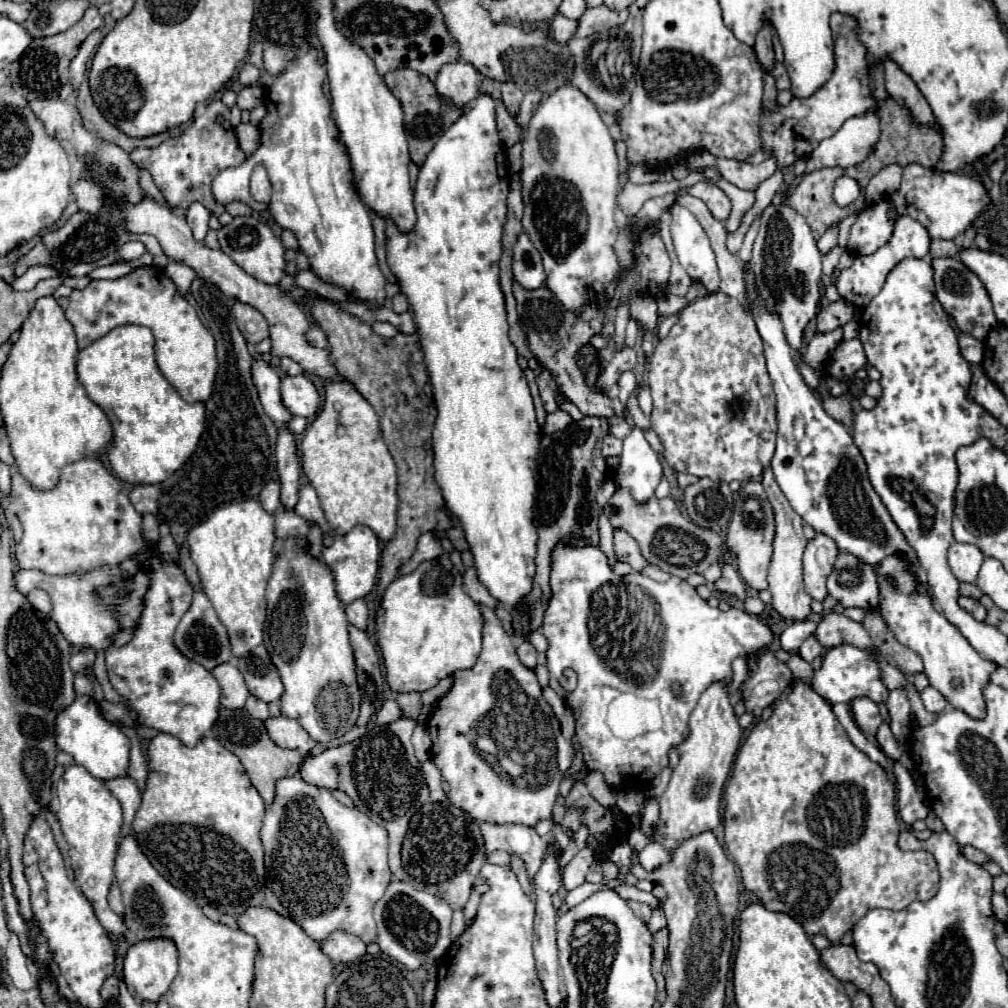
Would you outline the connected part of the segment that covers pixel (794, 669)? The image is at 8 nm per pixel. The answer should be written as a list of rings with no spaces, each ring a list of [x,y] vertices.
[[[793,655],[793,657],[787,661],[787,667],[791,669],[791,673],[793,673],[795,679],[805,681],[805,683],[811,683],[811,679],[813,679],[813,669],[811,669],[811,665],[809,665],[805,659],[801,659],[799,655]]]

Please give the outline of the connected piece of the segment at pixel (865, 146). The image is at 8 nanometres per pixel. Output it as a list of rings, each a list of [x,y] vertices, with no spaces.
[[[873,111],[861,117],[851,117],[843,123],[843,127],[835,135],[823,139],[813,149],[813,153],[807,157],[805,173],[813,173],[831,163],[833,167],[857,165],[869,155],[877,139],[879,139],[879,119]]]

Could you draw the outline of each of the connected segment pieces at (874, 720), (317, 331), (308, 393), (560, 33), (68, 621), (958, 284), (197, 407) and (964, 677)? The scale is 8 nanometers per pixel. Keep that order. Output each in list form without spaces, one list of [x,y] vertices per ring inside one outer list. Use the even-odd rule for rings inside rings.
[[[859,697],[859,699],[851,701],[851,709],[853,709],[853,717],[855,717],[855,723],[859,725],[859,729],[869,739],[873,739],[883,721],[879,715],[879,709],[877,709],[877,703],[873,703],[867,697]]]
[[[311,327],[307,331],[307,339],[315,347],[327,347],[327,335],[325,335],[325,331],[321,327]]]
[[[307,375],[285,377],[281,383],[281,395],[285,407],[293,415],[301,417],[315,417],[321,407],[321,393],[315,383]]]
[[[557,15],[555,19],[553,19],[553,27],[555,27],[555,39],[557,41],[567,41],[567,39],[571,39],[573,35],[575,35],[575,31],[577,31],[577,21],[571,21],[571,19],[567,19],[567,17],[563,17],[563,15]]]
[[[119,565],[115,567],[95,567],[89,571],[79,571],[75,575],[47,575],[43,571],[25,571],[19,569],[15,571],[15,581],[17,589],[27,595],[33,589],[43,589],[49,593],[53,611],[51,617],[59,625],[63,637],[79,649],[93,649],[93,651],[107,651],[111,647],[111,639],[121,631],[119,617],[115,613],[115,605],[105,605],[99,601],[97,591],[107,589],[107,587],[119,587],[117,595],[127,597],[131,593],[129,581],[131,575],[121,571]]]
[[[933,259],[931,261],[933,271],[935,271],[935,285],[937,285],[937,299],[943,305],[943,309],[955,319],[957,327],[961,333],[971,335],[979,341],[985,341],[987,333],[997,327],[997,319],[993,313],[993,305],[991,299],[987,295],[987,289],[983,287],[981,279],[969,271],[961,261],[957,259]]]
[[[115,327],[79,351],[77,377],[89,399],[113,421],[113,447],[107,459],[117,479],[131,485],[163,483],[193,455],[205,429],[205,405],[183,401],[159,373],[149,327]]]
[[[889,555],[877,567],[879,591],[881,601],[877,605],[881,617],[885,619],[887,627],[893,631],[895,639],[915,651],[925,665],[925,673],[929,683],[957,709],[963,709],[967,715],[975,719],[985,717],[985,699],[983,689],[991,681],[991,673],[997,669],[995,663],[985,661],[961,631],[945,619],[933,605],[933,597],[929,591],[919,591],[921,583],[911,571],[909,561],[905,555]],[[891,579],[891,581],[889,581]]]

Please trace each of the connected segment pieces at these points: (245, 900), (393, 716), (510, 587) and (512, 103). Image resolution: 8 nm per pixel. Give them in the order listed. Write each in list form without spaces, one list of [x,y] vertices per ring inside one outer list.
[[[159,733],[151,739],[147,755],[147,789],[135,815],[133,831],[151,865],[199,907],[215,905],[221,913],[241,915],[249,907],[263,905],[265,861],[259,829],[265,815],[265,803],[249,781],[241,761],[211,737],[201,739],[195,747],[187,747],[167,733]]]
[[[385,701],[383,707],[377,711],[377,719],[381,725],[397,721],[399,717],[401,717],[401,707],[397,705],[397,701]]]
[[[479,95],[475,103],[465,109],[465,113],[455,121],[449,131],[443,133],[443,137],[437,141],[437,145],[431,149],[427,159],[423,161],[415,185],[415,211],[417,211],[417,223],[409,233],[403,233],[397,229],[397,225],[387,219],[387,263],[391,271],[395,273],[401,293],[409,299],[413,319],[417,325],[417,333],[421,337],[421,347],[427,363],[429,381],[433,387],[433,399],[437,405],[437,421],[433,427],[433,451],[435,451],[435,481],[443,493],[447,509],[461,521],[461,527],[465,531],[465,539],[469,543],[469,549],[475,557],[475,569],[479,575],[479,581],[489,589],[489,593],[503,605],[513,607],[531,591],[531,579],[535,575],[535,545],[537,545],[537,531],[533,527],[533,503],[535,503],[535,457],[541,443],[541,429],[535,421],[535,409],[533,399],[525,381],[525,373],[517,363],[517,349],[509,341],[509,323],[507,323],[507,311],[505,311],[505,297],[499,285],[499,259],[501,259],[501,235],[503,235],[503,223],[507,219],[507,193],[509,193],[509,173],[507,173],[507,161],[505,151],[499,143],[497,127],[495,127],[495,101],[489,95]]]
[[[501,83],[501,95],[503,95],[503,103],[509,111],[511,117],[515,117],[519,113],[519,105],[523,101],[523,91],[515,85],[515,83]]]

